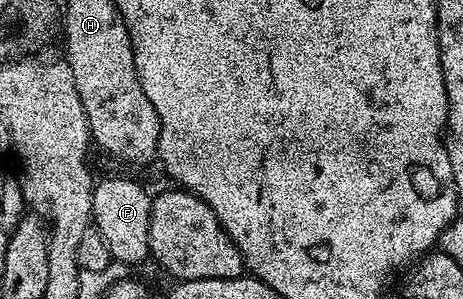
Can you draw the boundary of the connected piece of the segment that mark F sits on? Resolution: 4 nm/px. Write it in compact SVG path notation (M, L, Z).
M104 178L95 183L92 188L92 221L94 229L106 240L113 259L117 263L125 262L132 266L135 262L149 261L152 248L152 199L132 178Z

